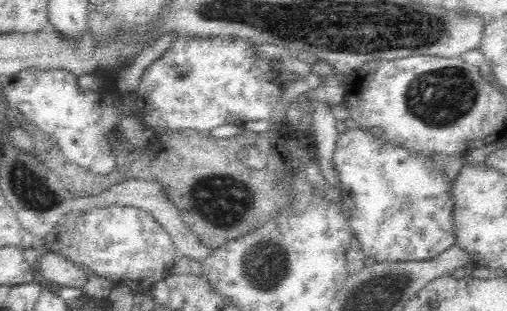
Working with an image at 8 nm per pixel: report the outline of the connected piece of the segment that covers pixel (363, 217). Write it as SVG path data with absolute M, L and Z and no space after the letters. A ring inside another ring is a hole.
M351 125L338 136L334 161L341 171L342 194L354 201L348 219L349 227L352 231L355 229L366 257L425 261L435 259L446 249L457 245L459 234L455 220L457 204L453 195L454 181L449 179L445 170L435 165L431 155L419 153L398 141L378 138L369 129Z

